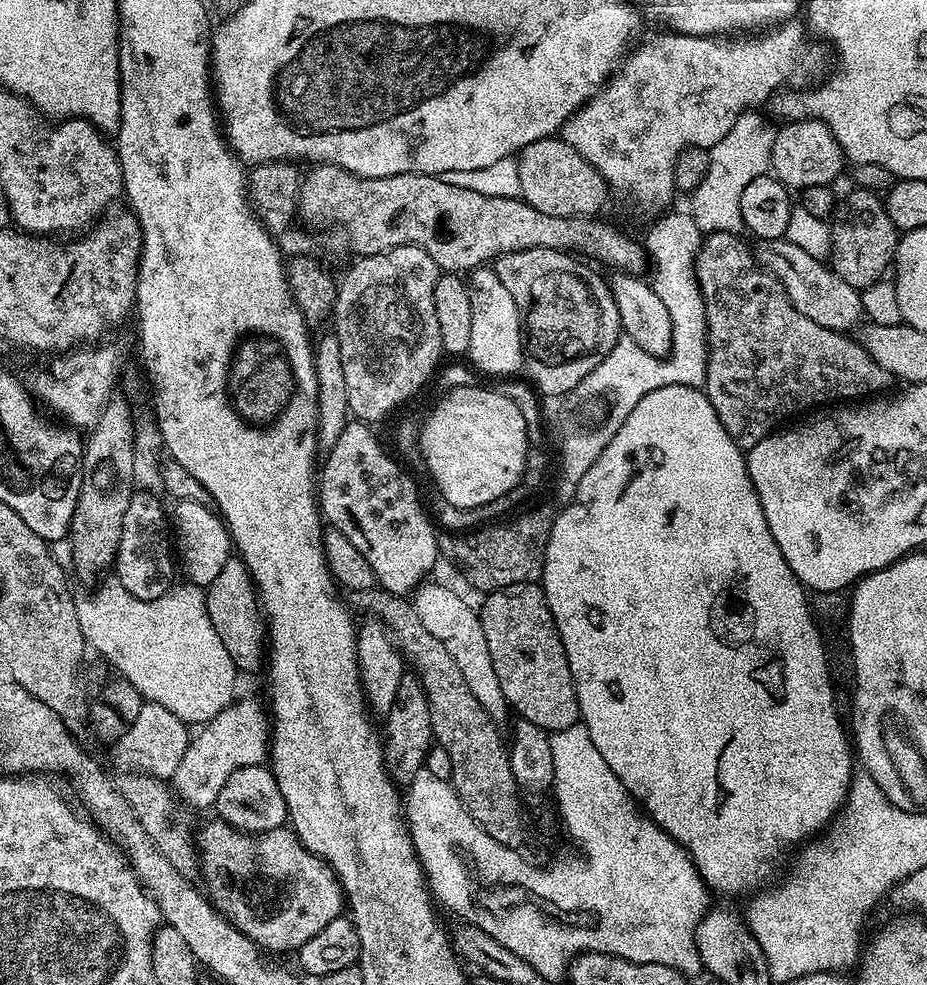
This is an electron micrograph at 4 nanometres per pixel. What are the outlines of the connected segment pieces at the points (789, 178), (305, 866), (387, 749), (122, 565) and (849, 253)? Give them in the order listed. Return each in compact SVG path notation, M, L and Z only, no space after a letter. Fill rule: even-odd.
M790 120L777 127L770 172L783 182L785 188L799 190L806 186L831 185L832 180L839 178L844 166L844 152L823 121Z
M212 818L201 832L199 829L198 856L202 861L203 871L204 868L208 871L208 880L212 883L211 895L217 912L269 953L295 953L303 944L310 942L310 938L314 938L314 934L318 934L318 930L322 930L326 922L332 922L345 911L346 897L340 877L331 864L302 846L291 827L265 832L242 832L238 828L232 828L225 820Z
M405 671L402 682L398 682L398 694L394 694L394 706L390 706L383 720L384 764L397 785L407 786L421 775L428 758L428 751L434 746L430 702L420 677L415 671Z
M140 490L133 491L130 506L122 518L122 542L118 546L114 565L120 584L126 586L126 590L134 594L134 598L158 598L173 587L172 560L174 564L174 544L170 539L170 520L166 508L164 510L160 505L158 497Z
M859 187L853 191L837 203L830 217L830 267L842 282L850 282L850 286L863 290L885 279L887 272L884 271L893 267L898 229L890 222L890 214L886 214L884 201L877 193Z

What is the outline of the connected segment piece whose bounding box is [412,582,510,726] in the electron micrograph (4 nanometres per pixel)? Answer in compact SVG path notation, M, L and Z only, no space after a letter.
M425 582L415 589L412 601L415 609L418 610L422 626L442 642L454 662L458 663L458 670L461 671L466 686L473 691L474 697L481 703L482 708L490 714L491 720L498 726L504 725L508 716L510 717L510 709L505 695L502 694L498 674L494 671L479 613L452 589L442 584L431 584L431 582Z

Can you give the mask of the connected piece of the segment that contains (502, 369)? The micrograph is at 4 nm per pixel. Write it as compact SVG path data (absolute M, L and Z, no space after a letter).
M481 266L472 269L467 277L470 290L470 310L472 312L472 329L470 329L470 346L467 359L472 359L484 372L492 376L511 377L525 367L524 337L518 306L514 306L514 298L510 298L510 290L502 286L495 267Z

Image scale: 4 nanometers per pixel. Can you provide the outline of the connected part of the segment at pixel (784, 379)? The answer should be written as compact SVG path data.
M735 231L707 233L696 255L695 265L696 280L700 284L708 318L708 365L702 388L733 442L741 450L747 450L785 422L817 406L829 402L856 402L887 393L891 389L888 387L894 384L890 370L878 366L878 362L874 362L874 358L870 358L851 335L818 326L818 322L810 322L806 314L798 314L782 282L757 262L750 244L737 236Z

